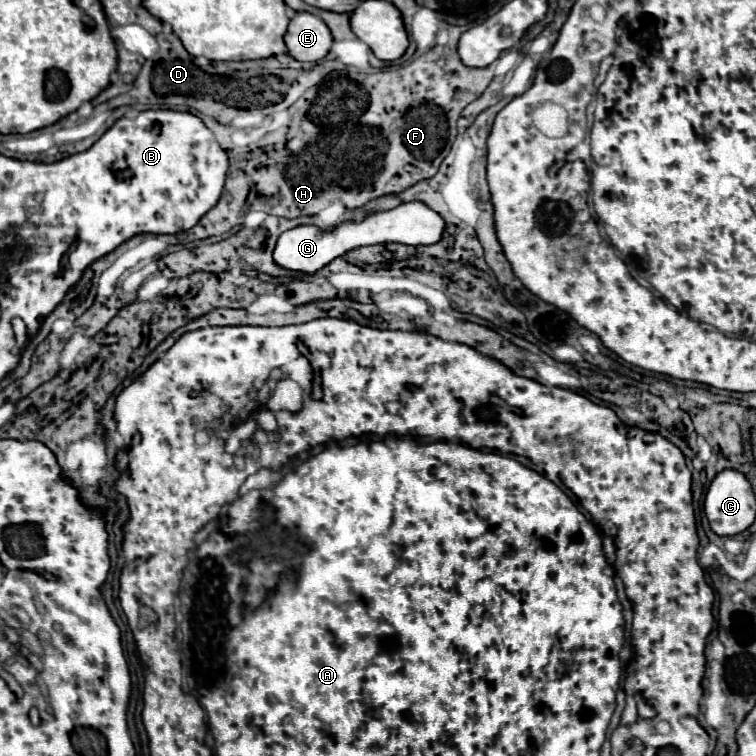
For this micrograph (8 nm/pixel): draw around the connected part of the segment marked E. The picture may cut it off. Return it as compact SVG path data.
M296 13L289 22L284 41L287 52L296 61L318 61L326 57L334 39L320 17L312 13Z

